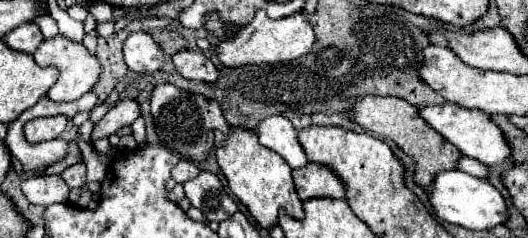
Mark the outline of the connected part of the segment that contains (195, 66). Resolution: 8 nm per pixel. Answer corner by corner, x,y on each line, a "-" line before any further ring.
179,51
173,55
173,65
185,79
213,83
219,77
217,67
201,51

